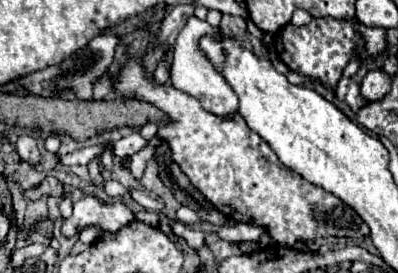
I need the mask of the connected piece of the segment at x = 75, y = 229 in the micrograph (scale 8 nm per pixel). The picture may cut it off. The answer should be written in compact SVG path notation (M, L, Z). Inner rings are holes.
M82 196L74 202L74 212L62 224L62 236L72 238L96 226L100 234L116 234L134 220L134 212L124 202L102 202L96 196Z

